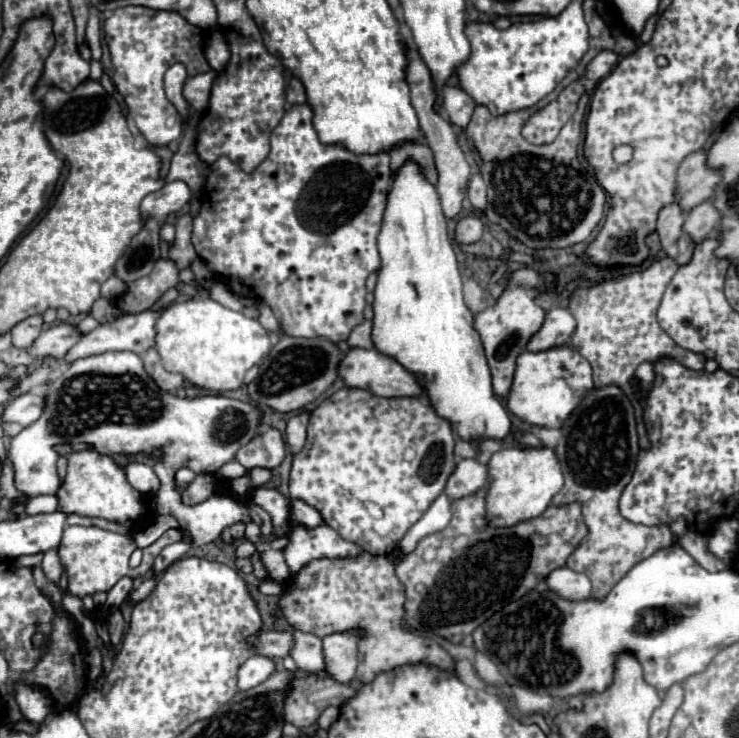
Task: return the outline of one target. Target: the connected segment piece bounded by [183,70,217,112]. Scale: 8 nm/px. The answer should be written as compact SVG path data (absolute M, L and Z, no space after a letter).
M209 70L205 74L197 74L185 80L183 84L183 96L185 100L195 108L195 110L205 110L207 108L207 98L209 98L209 90L211 90L211 82L217 76L217 72Z

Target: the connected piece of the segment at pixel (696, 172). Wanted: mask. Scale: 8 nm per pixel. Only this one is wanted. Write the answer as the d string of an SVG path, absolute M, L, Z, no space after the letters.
M703 150L693 152L677 170L675 202L681 206L683 212L689 212L691 208L709 200L715 186L719 184L719 174L705 166L705 158L707 154Z

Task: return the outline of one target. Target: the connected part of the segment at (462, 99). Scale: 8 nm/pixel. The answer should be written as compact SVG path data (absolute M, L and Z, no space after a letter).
M443 86L441 98L443 98L443 108L449 114L449 122L459 128L465 128L475 108L473 98L457 86Z

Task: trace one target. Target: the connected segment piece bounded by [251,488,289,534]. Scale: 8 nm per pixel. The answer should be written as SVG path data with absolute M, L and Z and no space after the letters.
M257 488L251 492L251 502L265 508L273 520L273 534L279 534L287 526L287 498L275 488Z

